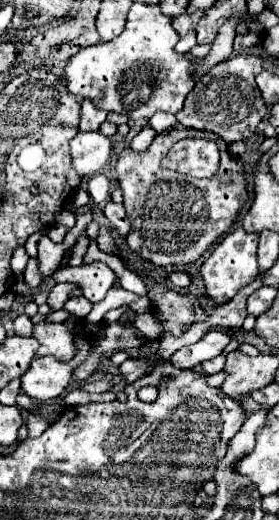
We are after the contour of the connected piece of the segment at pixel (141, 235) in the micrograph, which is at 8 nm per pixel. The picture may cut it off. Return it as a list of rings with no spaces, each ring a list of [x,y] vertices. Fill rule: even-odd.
[[[181,123],[167,133],[159,133],[143,153],[123,149],[115,169],[119,187],[123,189],[125,197],[123,205],[131,219],[131,231],[125,237],[127,245],[143,259],[161,267],[187,265],[201,259],[201,255],[231,229],[247,201],[247,177],[243,161],[231,157],[227,143],[215,133],[189,129]],[[187,137],[203,137],[219,145],[221,167],[215,177],[203,179],[203,183],[193,183],[193,179],[185,179],[181,173],[161,169],[161,157],[165,157],[169,147]]]

